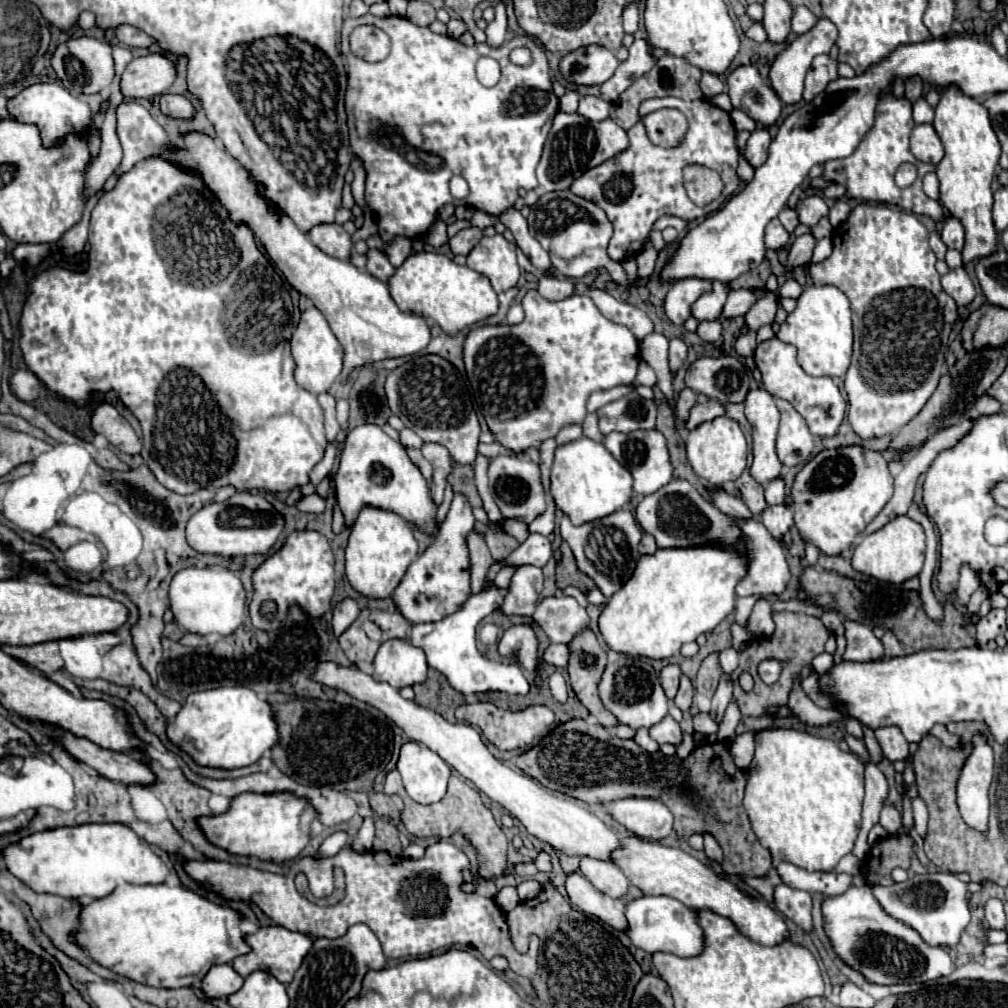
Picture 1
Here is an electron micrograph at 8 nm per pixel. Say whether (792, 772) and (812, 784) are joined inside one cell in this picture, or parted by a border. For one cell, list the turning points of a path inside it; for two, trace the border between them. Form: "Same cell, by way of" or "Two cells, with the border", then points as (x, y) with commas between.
Same cell, by way of (805, 771)

